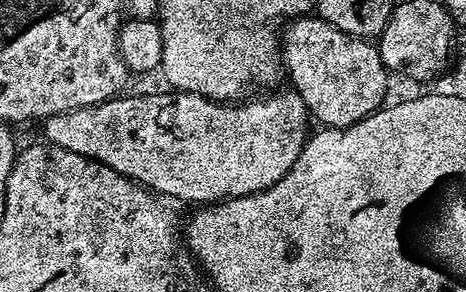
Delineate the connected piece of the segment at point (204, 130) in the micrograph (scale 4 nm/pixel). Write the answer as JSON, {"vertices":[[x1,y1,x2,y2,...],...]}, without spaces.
{"vertices":[[292,90,274,91,269,94,274,96,266,100,249,98,244,102,208,100,198,92,164,91,153,92,150,96,122,94,95,106,48,116,43,122,44,139,54,148,71,150,111,166,120,176,148,188,154,194,165,198,174,196,192,206,212,206,222,200,234,200,275,186,279,178,295,166,295,158,299,158,305,141,311,135,307,106,301,95]]}

